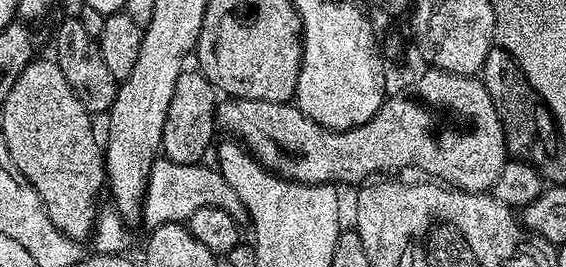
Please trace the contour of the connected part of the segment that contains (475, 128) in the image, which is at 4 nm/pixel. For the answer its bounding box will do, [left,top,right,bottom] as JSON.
[217,69,509,192]

